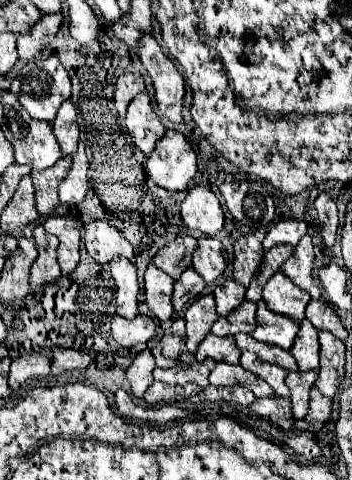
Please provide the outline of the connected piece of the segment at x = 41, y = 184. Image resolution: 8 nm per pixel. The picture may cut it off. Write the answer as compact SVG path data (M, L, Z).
M64 156L52 168L30 174L36 190L36 208L42 216L50 214L52 208L58 204L58 184L66 176L68 168L70 168L70 156Z

